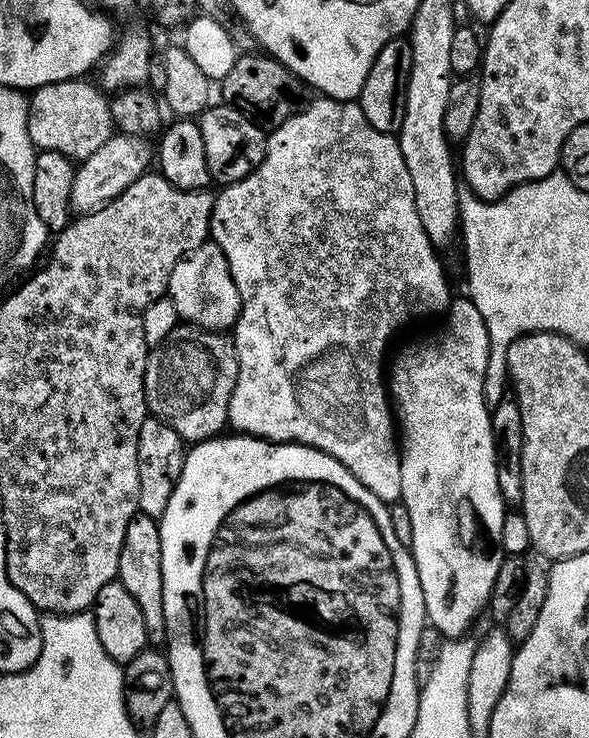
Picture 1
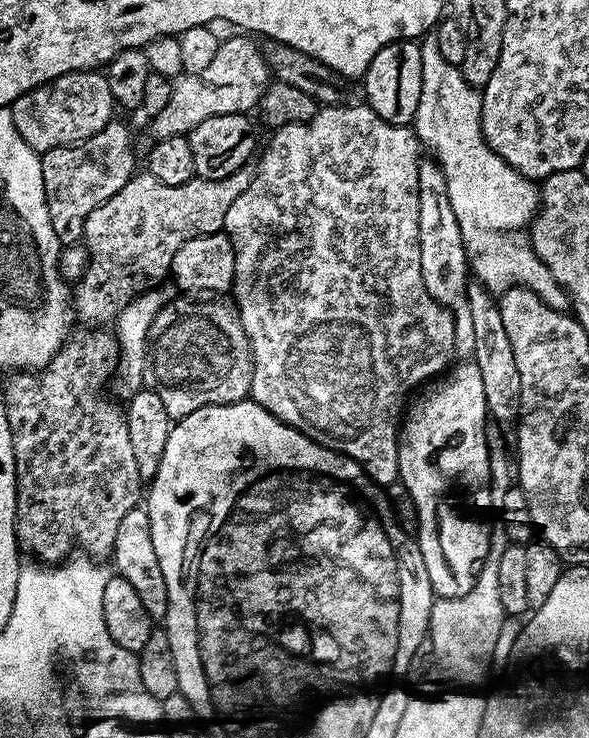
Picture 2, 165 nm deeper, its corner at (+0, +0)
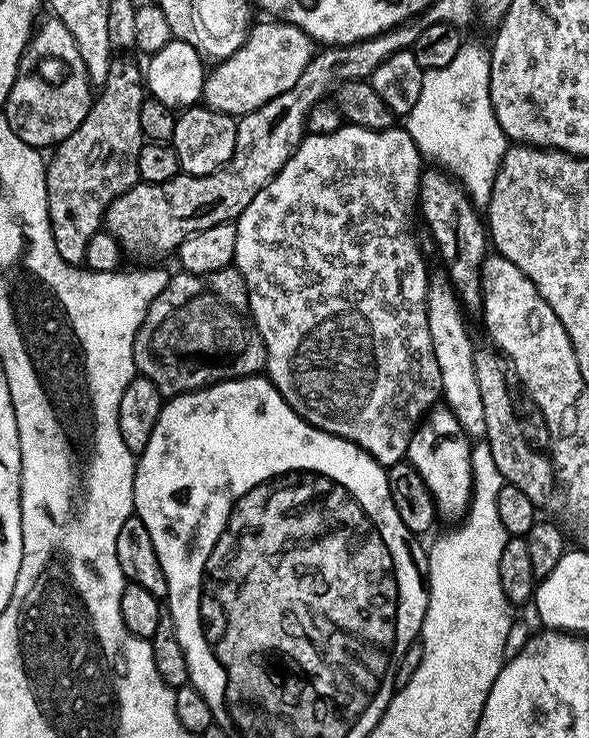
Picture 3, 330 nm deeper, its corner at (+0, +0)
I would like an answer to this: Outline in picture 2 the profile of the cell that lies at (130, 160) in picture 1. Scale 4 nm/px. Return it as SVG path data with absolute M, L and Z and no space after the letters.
M236 35L240 36L221 39L218 54L214 54L213 60L203 70L198 70L198 74L181 75L173 83L170 103L162 114L150 120L156 140L185 135L194 130L198 122L214 118L214 114L248 114L259 105L260 96L270 83L270 69L264 60L261 45L255 44L251 35Z

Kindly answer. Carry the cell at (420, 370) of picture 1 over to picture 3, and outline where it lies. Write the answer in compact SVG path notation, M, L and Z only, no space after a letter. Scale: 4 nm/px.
M433 407L428 415L420 421L419 428L412 435L406 460L407 463L414 466L414 470L418 470L418 474L422 476L422 482L426 482L436 503L437 513L443 519L445 516L446 519L452 520L448 522L459 521L467 512L468 503L472 500L472 444L464 427L458 422L458 418L454 418L454 414L448 411L447 407Z

